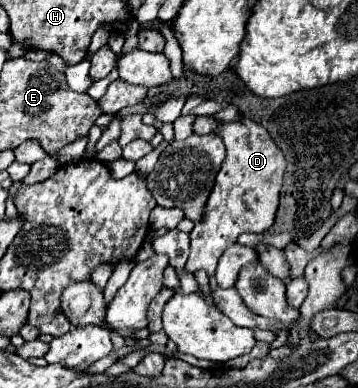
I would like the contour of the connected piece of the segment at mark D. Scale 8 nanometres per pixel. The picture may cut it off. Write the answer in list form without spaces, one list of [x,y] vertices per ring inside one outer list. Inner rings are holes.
[[[238,119],[220,123],[214,133],[222,137],[226,145],[226,159],[218,173],[216,185],[210,193],[206,215],[194,225],[190,233],[190,261],[186,263],[190,273],[204,269],[210,277],[216,271],[220,255],[236,243],[242,233],[264,233],[270,229],[279,207],[280,190],[283,183],[286,159],[270,139],[268,131],[254,121]]]

